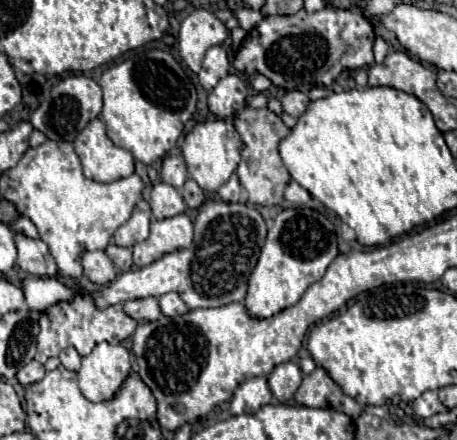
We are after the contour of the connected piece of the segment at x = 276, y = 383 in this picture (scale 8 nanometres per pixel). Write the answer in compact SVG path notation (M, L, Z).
M284 362L276 366L274 374L268 376L268 386L280 402L292 400L300 382L302 382L302 372L294 362Z

